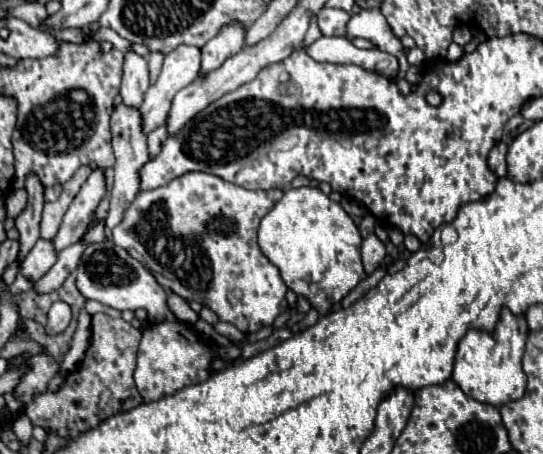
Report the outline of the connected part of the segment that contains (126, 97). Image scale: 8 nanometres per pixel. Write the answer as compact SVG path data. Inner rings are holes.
M127 50L125 62L123 62L123 82L121 82L123 104L139 108L147 88L149 88L147 60L143 56L135 54L133 50Z

